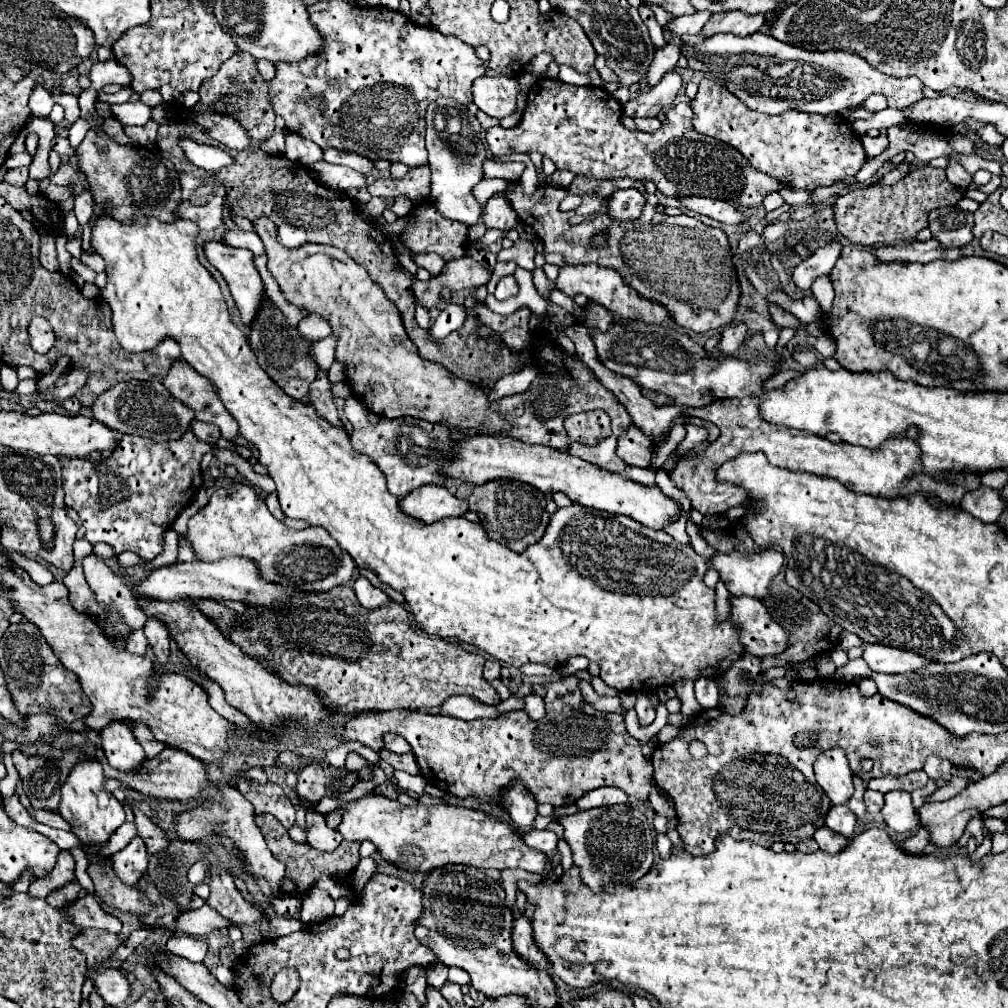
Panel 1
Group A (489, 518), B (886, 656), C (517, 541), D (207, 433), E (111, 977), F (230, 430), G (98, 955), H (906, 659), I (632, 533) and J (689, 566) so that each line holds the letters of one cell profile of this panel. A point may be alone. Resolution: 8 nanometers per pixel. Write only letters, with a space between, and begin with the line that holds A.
A C
B H
D
E
F
G
I J

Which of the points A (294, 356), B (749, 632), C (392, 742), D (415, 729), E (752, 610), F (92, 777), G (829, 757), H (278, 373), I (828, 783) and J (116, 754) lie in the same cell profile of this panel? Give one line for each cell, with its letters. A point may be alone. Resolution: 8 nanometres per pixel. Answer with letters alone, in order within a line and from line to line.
A H
B E
C
D
F
G I
J

